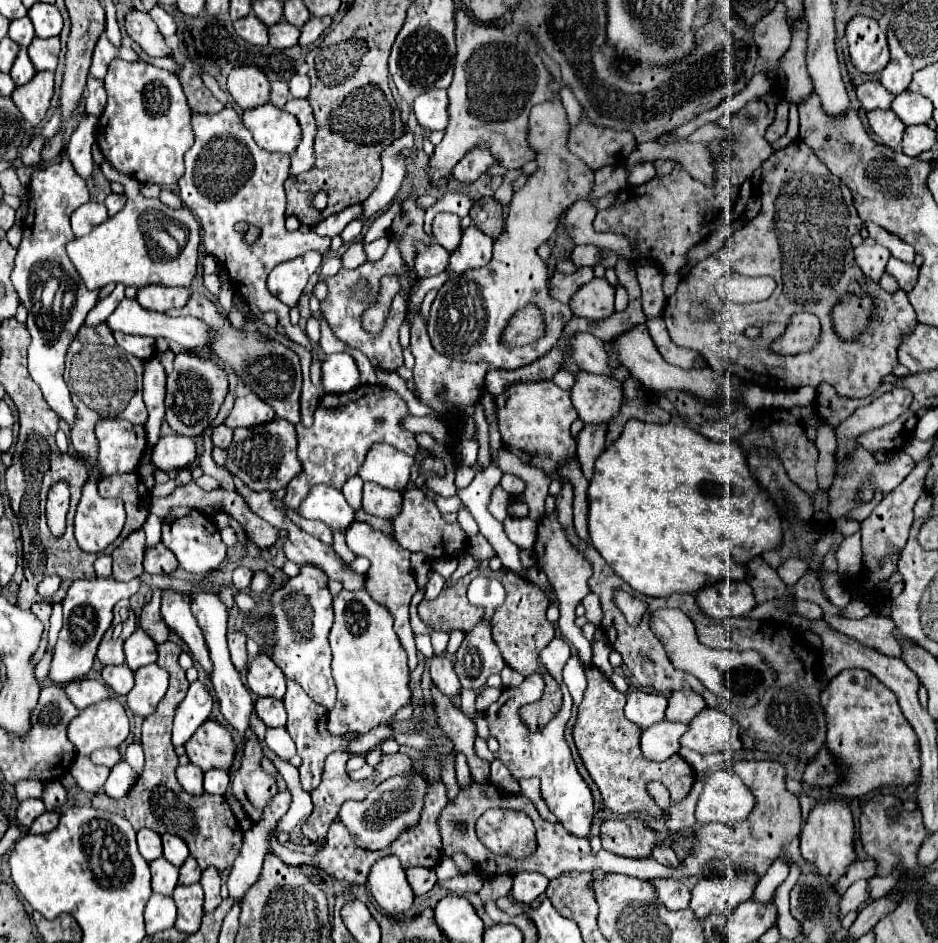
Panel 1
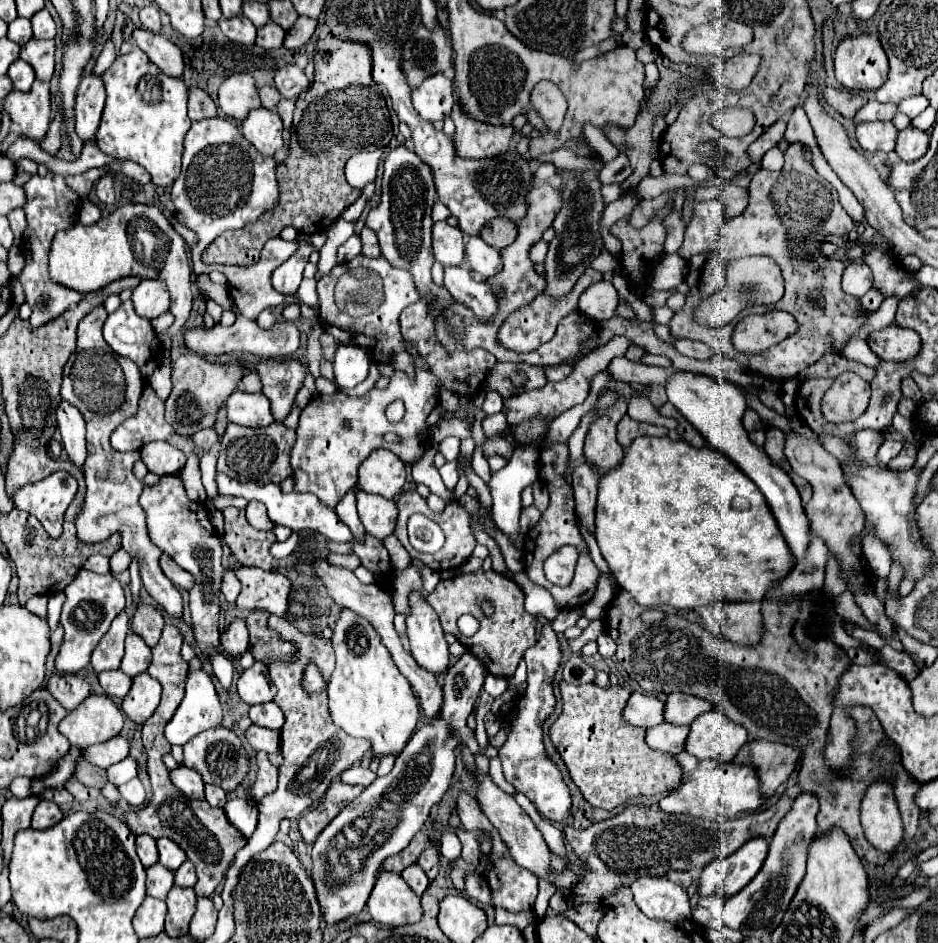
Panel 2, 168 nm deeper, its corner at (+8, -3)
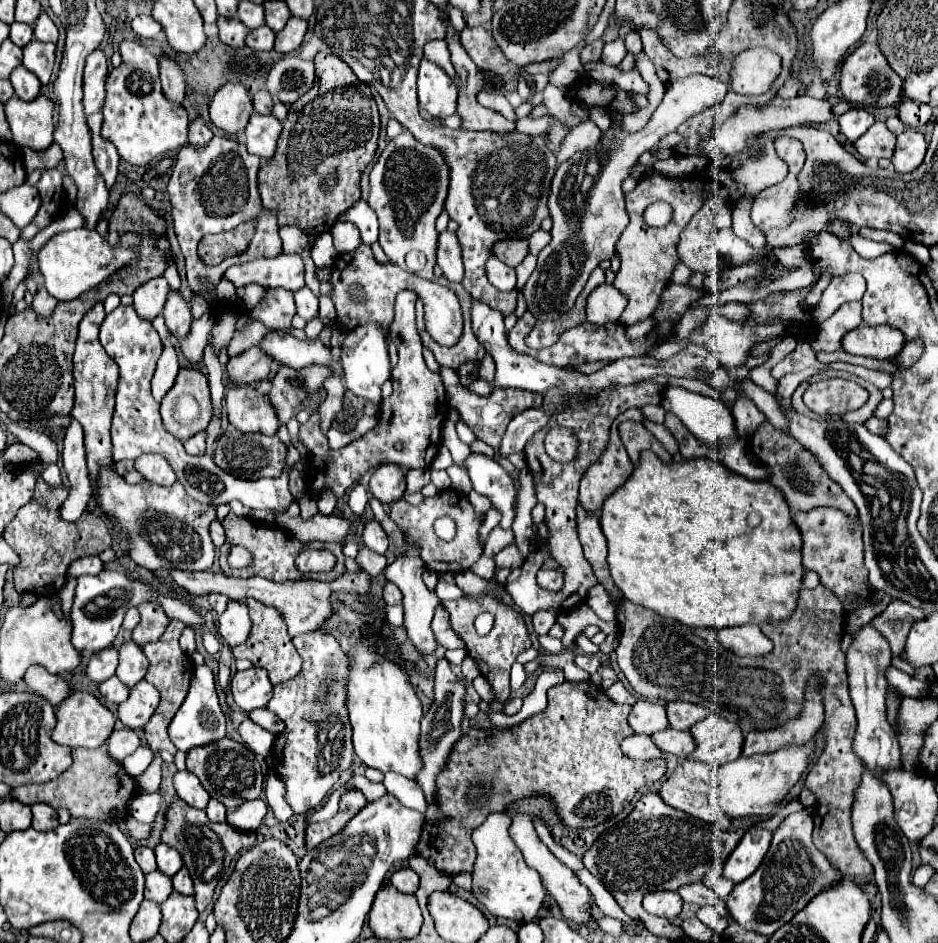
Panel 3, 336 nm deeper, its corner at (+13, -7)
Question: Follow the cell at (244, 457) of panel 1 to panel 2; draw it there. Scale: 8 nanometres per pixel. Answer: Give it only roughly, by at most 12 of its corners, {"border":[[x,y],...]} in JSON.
{"border":[[229,423],[217,471],[279,485],[293,473],[295,431]]}

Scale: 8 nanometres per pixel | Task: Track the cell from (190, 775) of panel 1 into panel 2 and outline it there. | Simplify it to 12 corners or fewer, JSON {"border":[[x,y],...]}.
{"border":[[179,765],[169,773],[173,785],[191,799],[203,799],[203,779]]}

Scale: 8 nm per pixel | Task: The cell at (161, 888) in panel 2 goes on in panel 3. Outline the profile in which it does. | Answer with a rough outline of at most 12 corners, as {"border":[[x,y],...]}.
{"border":[[160,871],[146,875],[144,897],[164,903],[172,893],[172,879]]}

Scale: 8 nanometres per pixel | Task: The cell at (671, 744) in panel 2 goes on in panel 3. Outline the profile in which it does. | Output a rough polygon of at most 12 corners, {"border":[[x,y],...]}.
{"border":[[672,727],[654,733],[660,751],[690,757],[696,749],[690,731]]}

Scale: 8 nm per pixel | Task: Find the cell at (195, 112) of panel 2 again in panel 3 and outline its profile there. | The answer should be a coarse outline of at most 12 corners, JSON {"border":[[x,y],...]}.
{"border":[[198,117],[188,127],[188,143],[206,147],[212,131]]}

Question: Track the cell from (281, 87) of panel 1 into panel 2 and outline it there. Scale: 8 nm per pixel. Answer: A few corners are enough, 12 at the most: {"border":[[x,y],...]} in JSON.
{"border":[[261,87],[261,105],[277,109],[281,95],[275,87]]}

